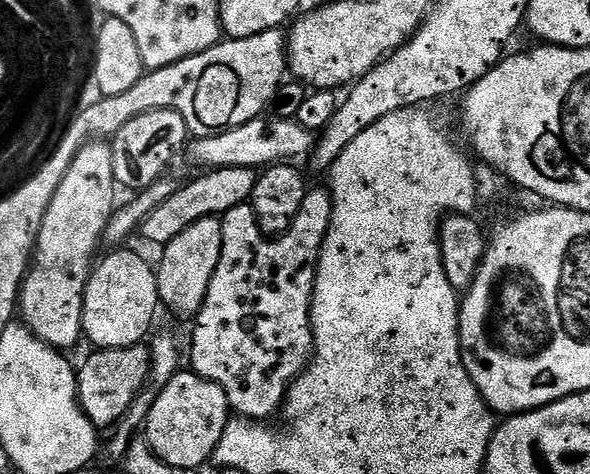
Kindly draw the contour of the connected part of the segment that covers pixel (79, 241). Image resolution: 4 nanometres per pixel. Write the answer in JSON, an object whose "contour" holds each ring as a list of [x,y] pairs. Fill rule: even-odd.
{"contour":[[[85,142],[84,146],[76,152],[76,155],[70,161],[70,165],[46,209],[40,231],[36,234],[35,266],[25,274],[18,296],[21,315],[19,315],[19,318],[24,326],[29,327],[43,343],[49,343],[51,347],[65,349],[64,347],[72,347],[76,342],[81,342],[84,330],[82,325],[83,294],[90,274],[88,258],[91,257],[92,250],[95,249],[96,245],[99,242],[101,243],[104,230],[108,227],[108,220],[114,214],[112,202],[116,199],[116,191],[118,192],[118,184],[114,177],[111,142]]]}

